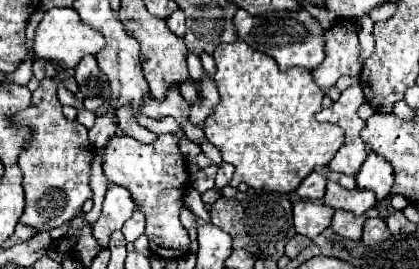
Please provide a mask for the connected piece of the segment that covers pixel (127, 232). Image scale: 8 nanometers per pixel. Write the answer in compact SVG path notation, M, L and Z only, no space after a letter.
M137 209L135 213L133 213L133 217L123 225L123 235L125 235L125 239L129 241L129 243L133 243L139 235L143 235L145 233L145 215Z

